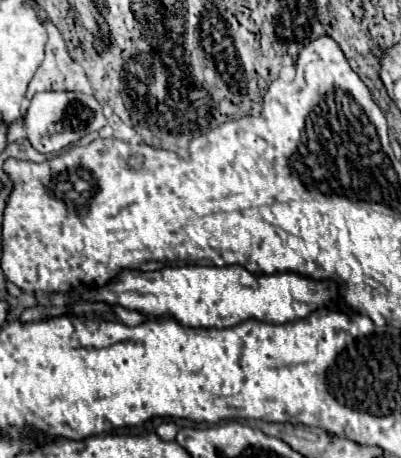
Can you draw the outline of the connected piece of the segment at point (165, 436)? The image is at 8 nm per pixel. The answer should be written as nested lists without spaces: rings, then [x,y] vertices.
[[[172,421],[162,423],[157,429],[156,434],[164,441],[173,441],[178,433],[179,427]]]

